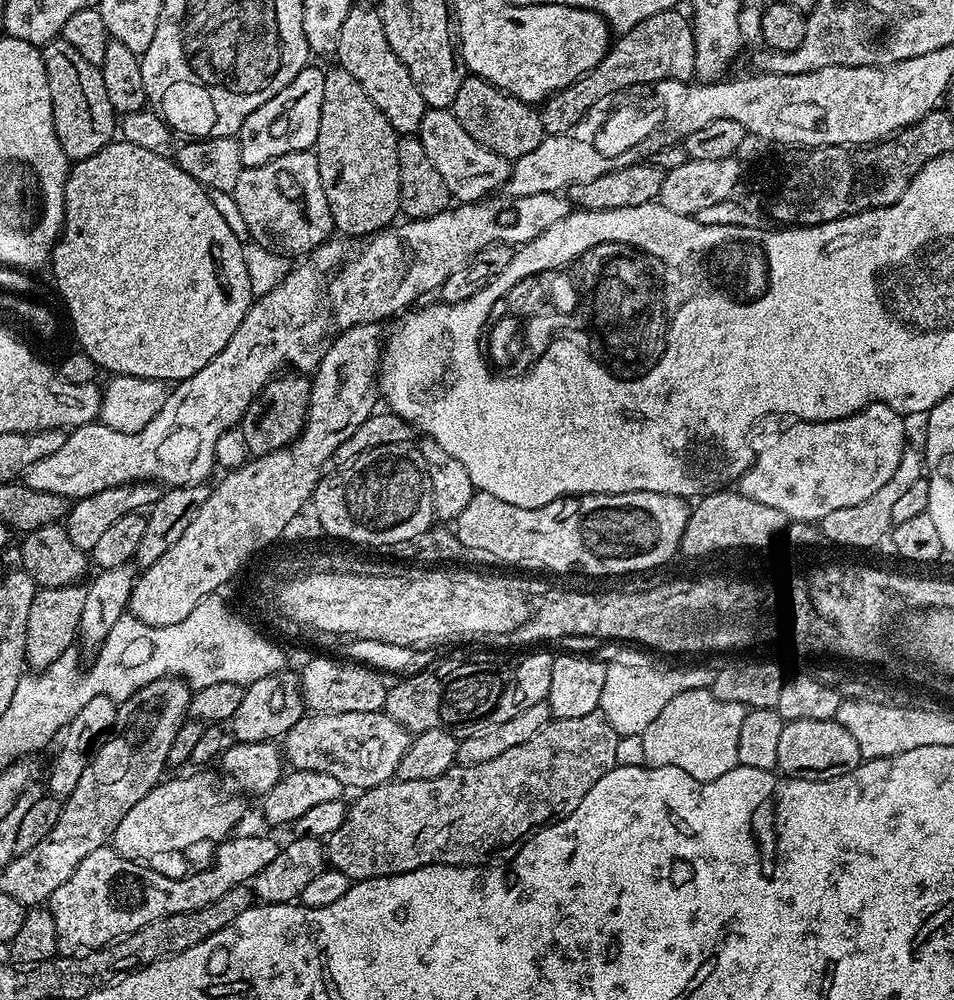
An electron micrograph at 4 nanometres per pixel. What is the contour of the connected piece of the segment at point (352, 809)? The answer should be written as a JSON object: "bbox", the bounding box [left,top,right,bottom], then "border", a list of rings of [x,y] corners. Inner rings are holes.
{"bbox":[326,711,618,882],"border":[[[599,711],[582,714],[582,718],[566,718],[565,720],[552,718],[549,719],[545,728],[538,730],[538,734],[534,734],[534,738],[530,738],[530,742],[522,742],[522,746],[513,746],[510,750],[506,750],[506,754],[498,754],[498,758],[493,758],[490,762],[482,762],[478,766],[453,766],[446,774],[429,780],[393,778],[386,784],[365,788],[357,795],[360,797],[356,801],[351,801],[342,826],[338,826],[338,830],[334,830],[334,834],[326,837],[327,863],[331,867],[337,868],[342,874],[346,874],[349,881],[355,882],[378,878],[379,876],[401,876],[403,872],[413,872],[426,867],[427,864],[484,866],[489,862],[507,861],[510,853],[521,841],[539,832],[541,828],[569,816],[578,806],[578,802],[582,802],[582,798],[586,798],[588,791],[594,787],[594,782],[598,782],[598,778],[602,778],[602,774],[606,774],[612,768],[617,767],[616,743],[618,743],[616,731],[611,728]]]}

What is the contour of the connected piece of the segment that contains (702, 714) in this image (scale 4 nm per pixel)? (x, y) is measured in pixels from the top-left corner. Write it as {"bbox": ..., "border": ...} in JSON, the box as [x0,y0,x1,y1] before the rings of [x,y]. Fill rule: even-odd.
{"bbox":[638,689,748,784],"border":[[[709,689],[686,690],[670,698],[662,714],[658,714],[639,737],[638,743],[644,751],[643,763],[654,768],[678,766],[678,770],[686,770],[690,778],[703,784],[722,778],[722,774],[737,767],[738,733],[742,730],[742,722],[746,722],[748,711],[744,704],[720,700]]]}

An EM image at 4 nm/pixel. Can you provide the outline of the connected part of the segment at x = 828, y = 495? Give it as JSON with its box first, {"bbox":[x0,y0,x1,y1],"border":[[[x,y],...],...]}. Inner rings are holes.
{"bbox":[738,404,906,522],"border":[[[871,404],[854,413],[853,416],[838,418],[837,420],[798,420],[793,419],[785,426],[781,432],[776,432],[773,436],[764,436],[760,440],[760,445],[755,445],[752,464],[744,471],[743,476],[738,481],[738,491],[746,498],[754,502],[760,502],[762,506],[770,506],[770,510],[778,510],[782,515],[788,517],[789,521],[813,521],[818,522],[826,518],[826,514],[834,514],[834,510],[846,510],[850,506],[858,506],[858,502],[866,502],[870,494],[875,494],[881,486],[886,486],[890,478],[894,478],[894,470],[898,470],[898,462],[902,462],[902,454],[906,447],[904,441],[904,420],[905,417],[899,412],[895,412],[890,406],[885,404]]]}

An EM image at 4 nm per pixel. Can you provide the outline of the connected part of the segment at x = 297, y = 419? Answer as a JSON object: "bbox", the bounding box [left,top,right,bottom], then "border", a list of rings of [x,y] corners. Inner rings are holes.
{"bbox":[238,374,312,454],"border":[[[304,374],[284,375],[277,375],[268,381],[267,386],[260,391],[256,401],[245,410],[244,417],[240,420],[238,426],[245,435],[249,453],[263,454],[284,448],[291,444],[304,429],[304,420],[308,416],[308,399],[312,389],[311,379]]]}

